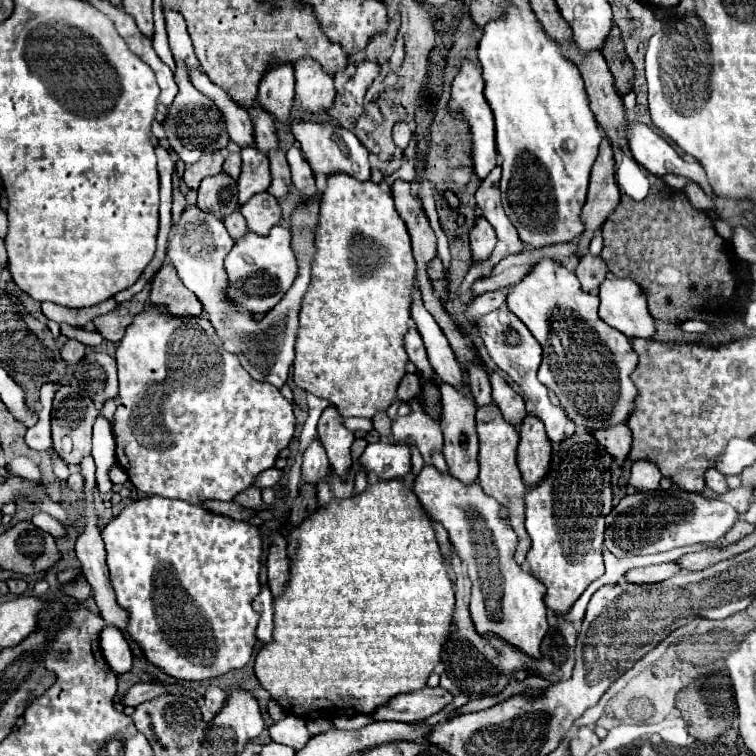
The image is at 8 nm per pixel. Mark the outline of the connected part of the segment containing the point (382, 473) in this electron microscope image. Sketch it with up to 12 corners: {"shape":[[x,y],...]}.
{"shape":[[375,442],[359,462],[379,480],[403,480],[411,470],[407,444]]}

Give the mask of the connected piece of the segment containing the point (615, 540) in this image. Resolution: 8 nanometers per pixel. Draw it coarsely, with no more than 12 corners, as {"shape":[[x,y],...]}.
{"shape":[[635,492],[609,512],[617,558],[715,542],[739,514],[717,498]]}

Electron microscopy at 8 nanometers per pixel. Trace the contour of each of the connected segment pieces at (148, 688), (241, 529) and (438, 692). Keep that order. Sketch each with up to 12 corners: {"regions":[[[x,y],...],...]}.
{"regions":[[[135,684],[123,698],[125,706],[139,706],[169,694],[161,684]],[[147,496],[101,532],[129,636],[177,680],[243,668],[263,540]],[[445,688],[399,694],[375,720],[421,722],[447,704]]]}

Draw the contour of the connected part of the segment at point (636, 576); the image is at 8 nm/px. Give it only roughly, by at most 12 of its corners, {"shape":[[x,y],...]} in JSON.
{"shape":[[677,562],[635,568],[625,574],[633,584],[655,584],[681,572]]}

